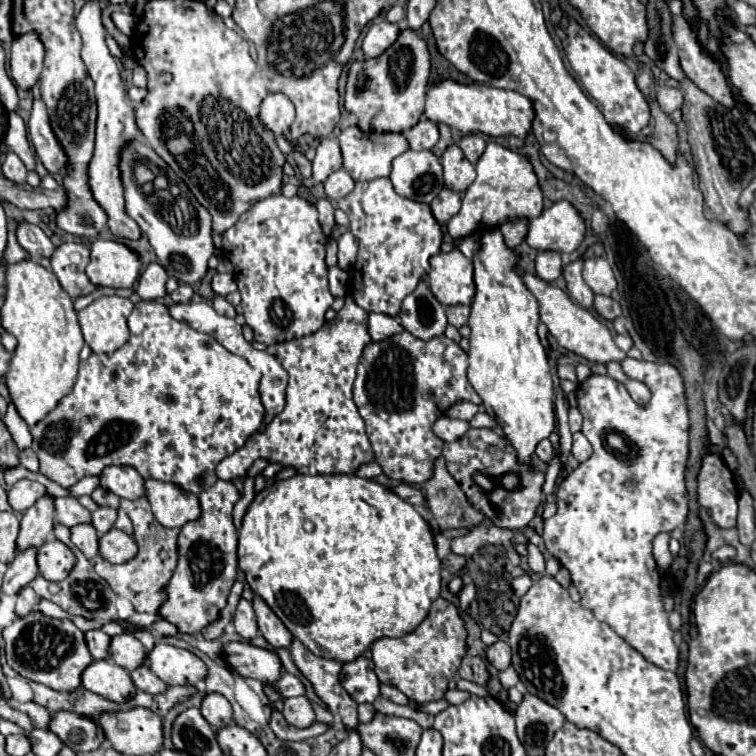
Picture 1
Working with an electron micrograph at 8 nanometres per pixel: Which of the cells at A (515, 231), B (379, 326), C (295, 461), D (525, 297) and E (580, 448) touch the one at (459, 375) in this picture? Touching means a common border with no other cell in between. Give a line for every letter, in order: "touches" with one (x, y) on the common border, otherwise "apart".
A: apart
B: touches (389, 337)
C: touches (363, 420)
D: touches (469, 381)
E: apart

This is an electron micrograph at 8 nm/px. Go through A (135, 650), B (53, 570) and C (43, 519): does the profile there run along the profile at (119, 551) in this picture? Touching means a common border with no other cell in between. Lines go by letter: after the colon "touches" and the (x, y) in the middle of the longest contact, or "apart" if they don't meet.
A: apart
B: apart
C: apart

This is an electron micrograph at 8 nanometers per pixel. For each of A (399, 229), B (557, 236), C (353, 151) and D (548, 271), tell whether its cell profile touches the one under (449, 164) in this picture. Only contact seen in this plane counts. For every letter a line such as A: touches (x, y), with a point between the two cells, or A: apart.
A: apart
B: apart
C: apart
D: apart

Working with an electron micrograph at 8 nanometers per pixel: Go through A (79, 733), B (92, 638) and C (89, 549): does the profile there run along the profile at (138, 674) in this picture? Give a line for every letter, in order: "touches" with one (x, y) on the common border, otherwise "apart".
A: apart
B: apart
C: apart

